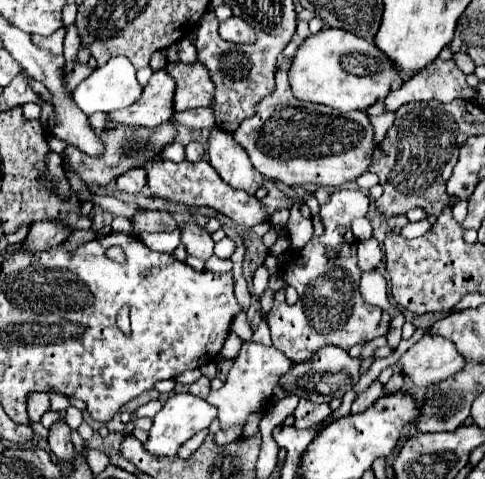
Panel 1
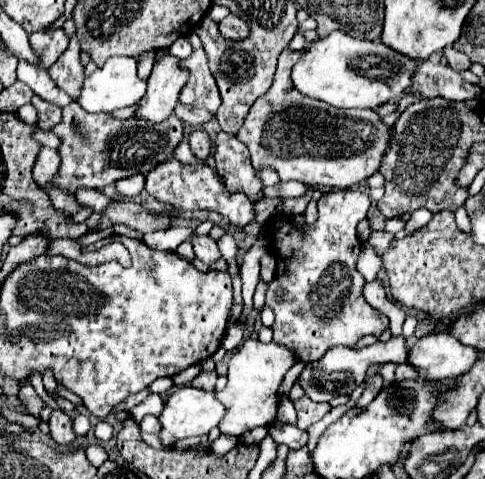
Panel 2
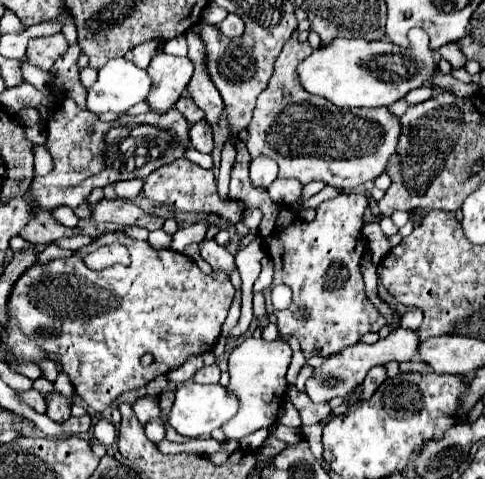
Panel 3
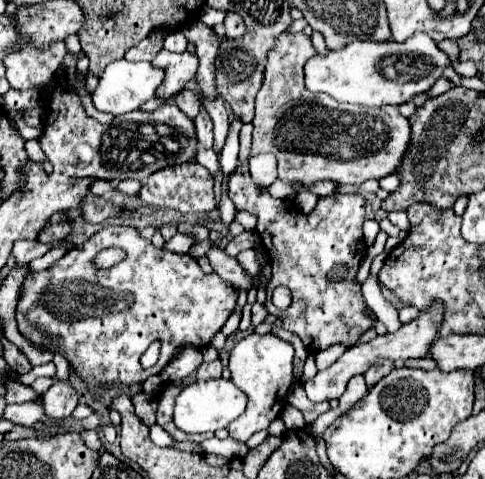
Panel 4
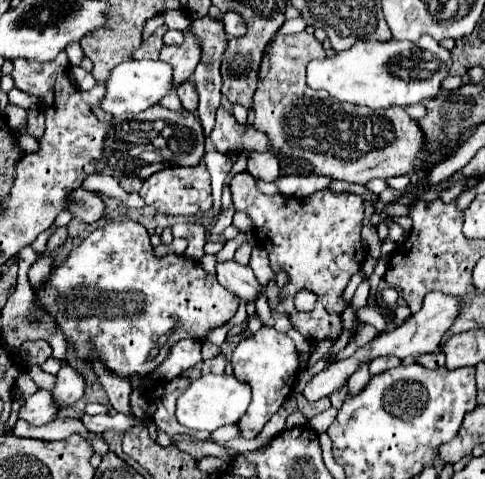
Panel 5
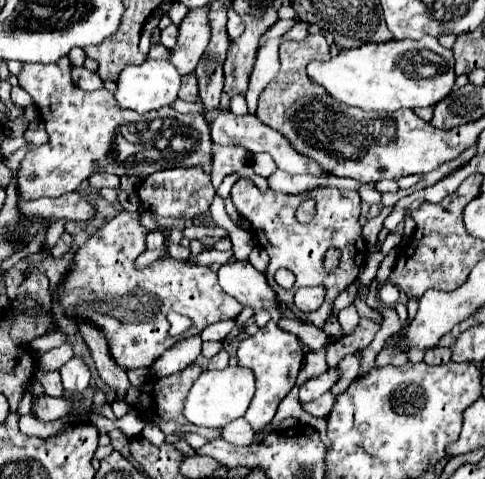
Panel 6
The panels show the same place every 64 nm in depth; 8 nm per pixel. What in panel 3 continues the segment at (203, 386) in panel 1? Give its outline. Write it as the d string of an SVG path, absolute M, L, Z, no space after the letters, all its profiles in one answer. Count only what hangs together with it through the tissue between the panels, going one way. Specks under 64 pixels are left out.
M218 364L204 366L202 370L198 370L194 374L194 382L198 382L198 384L216 384L218 380L220 380L220 368L218 368Z

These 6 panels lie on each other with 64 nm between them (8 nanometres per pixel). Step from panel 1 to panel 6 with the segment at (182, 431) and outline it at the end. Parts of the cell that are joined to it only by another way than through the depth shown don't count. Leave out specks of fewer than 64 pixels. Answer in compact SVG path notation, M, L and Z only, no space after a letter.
M228 366L220 372L202 372L200 378L190 388L184 400L184 418L200 428L222 428L228 422L244 416L254 396L254 374L248 368Z

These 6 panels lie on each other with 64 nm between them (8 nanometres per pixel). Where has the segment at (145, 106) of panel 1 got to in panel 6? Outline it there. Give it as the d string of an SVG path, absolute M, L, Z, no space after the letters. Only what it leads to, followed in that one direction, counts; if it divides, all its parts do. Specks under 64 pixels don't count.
M210 6L202 10L190 10L180 24L180 36L176 46L170 50L170 62L182 76L194 72L200 56L208 46L208 10Z

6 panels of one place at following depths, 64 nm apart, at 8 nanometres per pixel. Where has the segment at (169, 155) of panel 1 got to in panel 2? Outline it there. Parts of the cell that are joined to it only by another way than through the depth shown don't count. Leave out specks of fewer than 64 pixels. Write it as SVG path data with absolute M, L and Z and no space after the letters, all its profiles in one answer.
M182 140L178 146L176 146L176 152L172 154L176 160L180 162L200 162L194 158L194 154L190 152L190 146L188 146L188 140Z

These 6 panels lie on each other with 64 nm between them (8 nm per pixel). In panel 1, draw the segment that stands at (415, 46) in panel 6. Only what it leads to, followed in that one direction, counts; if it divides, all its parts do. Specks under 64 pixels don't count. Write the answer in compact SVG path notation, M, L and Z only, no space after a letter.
M340 28L320 30L304 38L292 58L288 80L292 94L298 96L298 100L324 104L340 112L366 110L378 98L386 98L390 90L402 86L398 70L374 42L366 42Z

